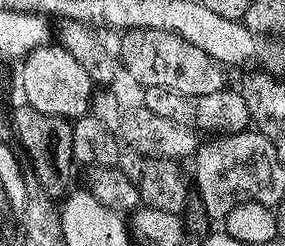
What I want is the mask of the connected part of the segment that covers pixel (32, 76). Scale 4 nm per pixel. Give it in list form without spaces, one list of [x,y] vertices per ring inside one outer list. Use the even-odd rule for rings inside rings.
[[[62,45],[39,47],[26,56],[19,64],[20,87],[24,90],[23,102],[38,109],[38,113],[65,121],[75,121],[89,114],[94,84],[86,69]]]

